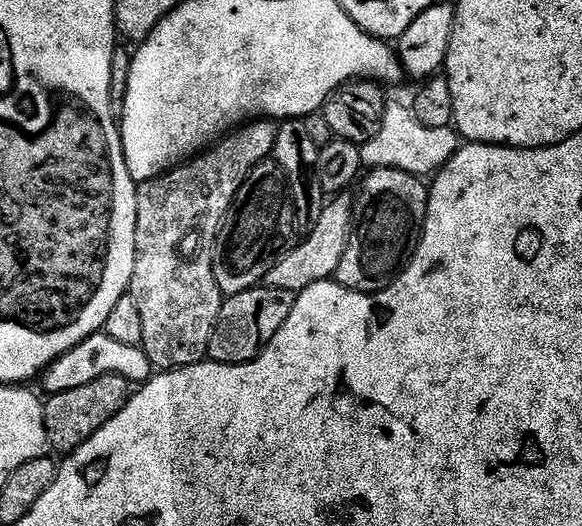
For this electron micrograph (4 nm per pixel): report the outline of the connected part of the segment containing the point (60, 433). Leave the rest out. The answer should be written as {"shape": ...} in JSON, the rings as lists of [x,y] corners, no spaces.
{"shape":[[[110,374],[94,378],[94,382],[86,382],[86,386],[77,386],[74,390],[51,393],[44,400],[44,421],[51,451],[59,454],[76,452],[82,442],[94,438],[94,434],[98,434],[98,430],[102,430],[110,418],[114,418],[128,405],[128,397],[133,391],[133,385],[126,378]]]}

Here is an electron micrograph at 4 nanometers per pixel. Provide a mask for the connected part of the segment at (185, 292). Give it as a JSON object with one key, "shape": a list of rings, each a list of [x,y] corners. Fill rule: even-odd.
{"shape":[[[257,118],[243,126],[237,127],[231,134],[225,135],[219,142],[211,145],[203,154],[175,167],[162,176],[156,176],[153,180],[145,180],[136,190],[136,261],[134,262],[134,274],[130,294],[134,302],[138,302],[138,310],[142,314],[142,338],[143,349],[150,358],[153,369],[171,370],[174,368],[189,368],[191,364],[199,364],[207,357],[210,338],[214,334],[214,326],[220,317],[220,308],[223,306],[225,297],[220,291],[218,282],[214,278],[214,266],[212,256],[216,252],[216,242],[220,239],[220,228],[224,225],[226,214],[238,194],[238,190],[248,181],[248,175],[257,166],[263,165],[275,153],[276,139],[280,124],[275,120]]]}

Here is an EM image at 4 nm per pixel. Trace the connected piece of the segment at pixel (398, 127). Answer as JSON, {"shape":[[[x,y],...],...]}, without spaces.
{"shape":[[[389,103],[384,109],[382,130],[378,130],[378,134],[374,134],[370,142],[360,145],[360,153],[365,169],[397,168],[409,172],[411,176],[428,178],[439,172],[461,147],[462,137],[455,127],[426,126],[415,117],[407,103],[405,105]]]}

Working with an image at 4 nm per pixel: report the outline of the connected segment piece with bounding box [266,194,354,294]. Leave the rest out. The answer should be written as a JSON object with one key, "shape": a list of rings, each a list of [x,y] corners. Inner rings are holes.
{"shape":[[[336,194],[325,203],[321,216],[312,232],[307,233],[299,242],[292,245],[283,258],[270,270],[267,287],[278,290],[290,290],[300,293],[323,280],[335,277],[338,266],[342,262],[342,254],[346,254],[348,234],[352,231],[353,197],[348,194]]]}

